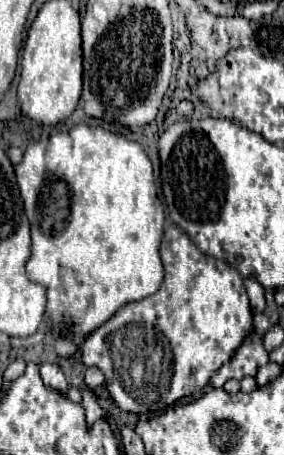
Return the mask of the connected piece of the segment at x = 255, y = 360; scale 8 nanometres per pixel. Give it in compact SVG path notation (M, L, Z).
M250 334L250 338L246 338L246 342L238 348L238 354L234 354L234 358L226 366L222 366L218 374L214 374L212 386L222 388L224 382L230 378L242 380L244 376L256 376L258 368L266 364L268 364L268 356L262 338L258 334Z

